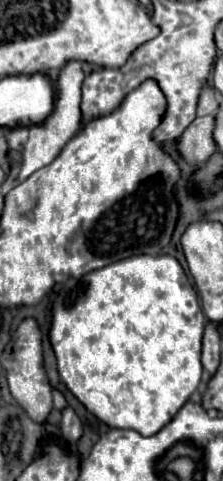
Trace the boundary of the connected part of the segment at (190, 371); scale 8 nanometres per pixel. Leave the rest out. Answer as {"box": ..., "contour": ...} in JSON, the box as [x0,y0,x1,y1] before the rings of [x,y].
{"box":[49,254,205,436],"contour":[[[159,254],[131,256],[79,280],[67,280],[53,304],[49,338],[61,380],[93,416],[111,428],[129,428],[141,436],[153,436],[177,414],[201,382],[203,328],[205,314],[187,274],[173,256]]]}

